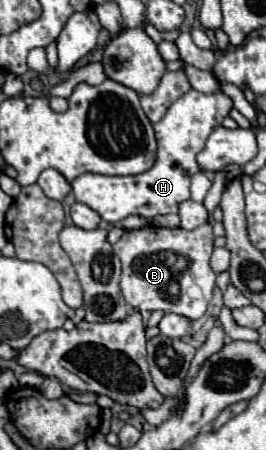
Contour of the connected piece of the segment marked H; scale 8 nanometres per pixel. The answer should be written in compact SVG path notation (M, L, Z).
M196 90L186 92L180 100L176 100L170 106L166 116L154 124L156 140L158 140L158 158L148 172L136 176L82 174L72 182L72 192L76 200L88 204L92 210L96 210L102 216L102 220L110 224L116 224L130 214L138 214L148 220L158 214L176 214L178 204L190 198L192 174L200 170L196 162L196 154L202 150L214 126L218 126L228 116L230 110L232 110L232 100L224 92L214 92L214 94L200 94Z

